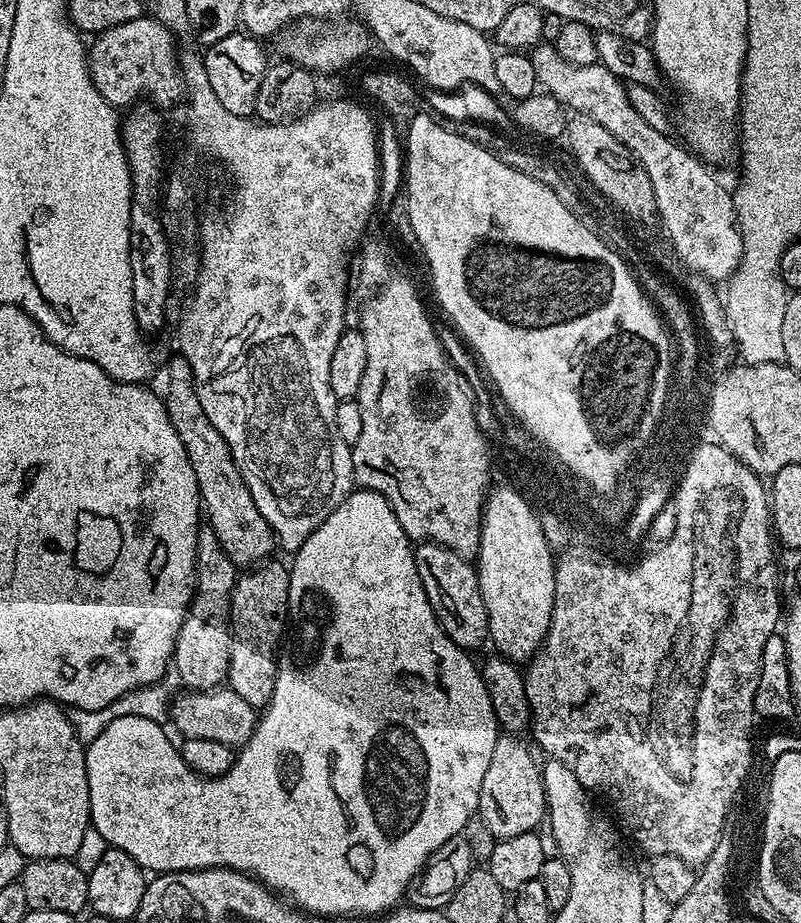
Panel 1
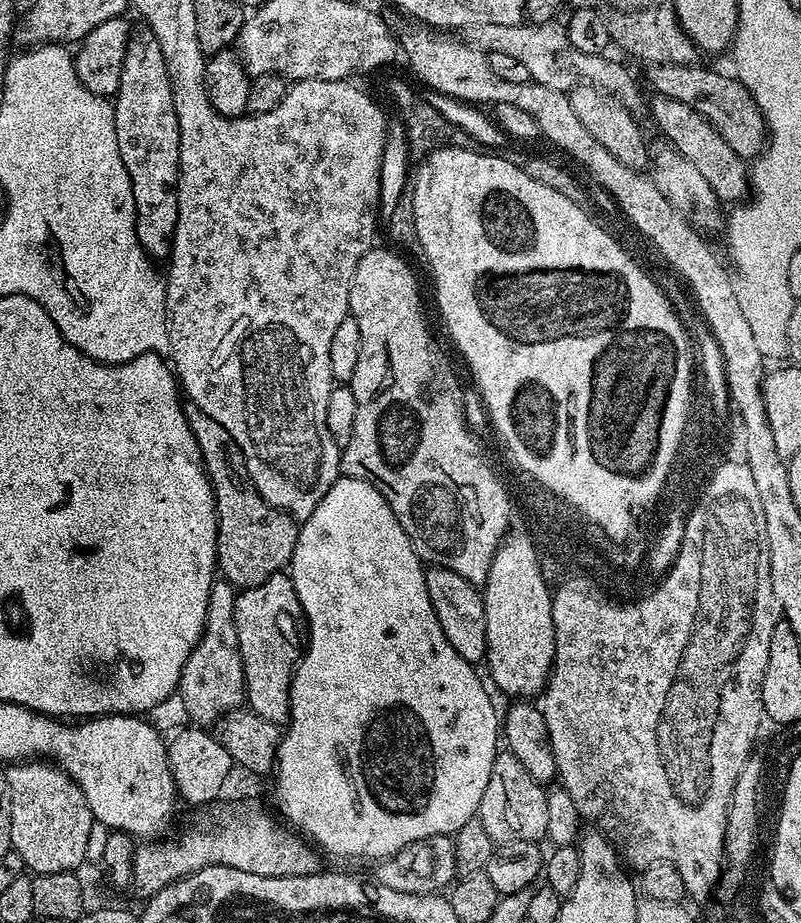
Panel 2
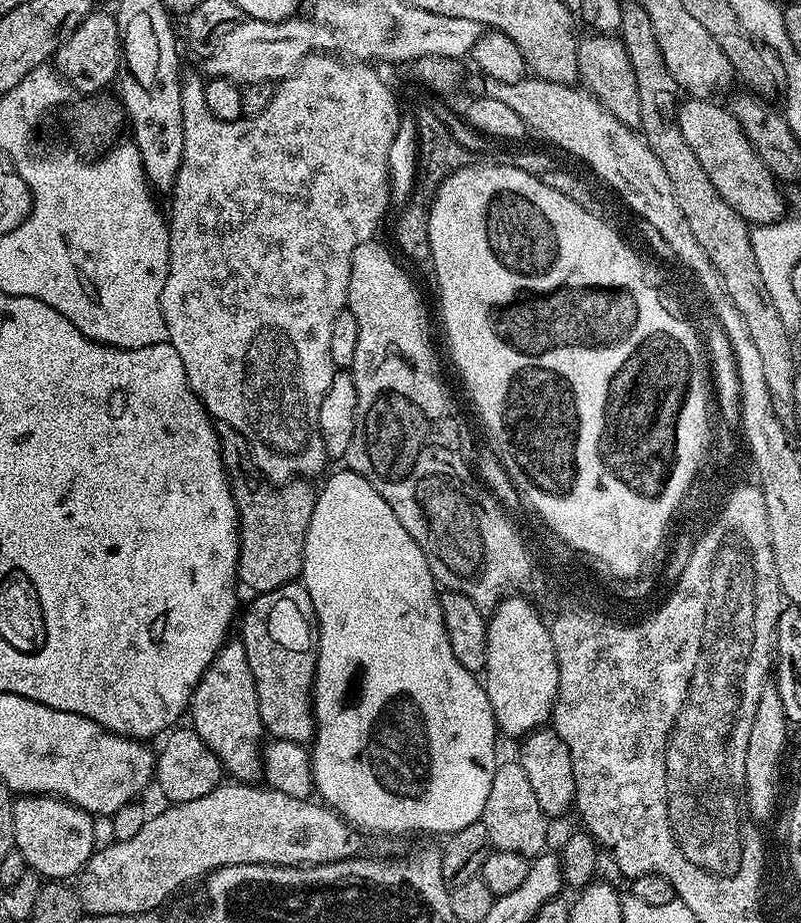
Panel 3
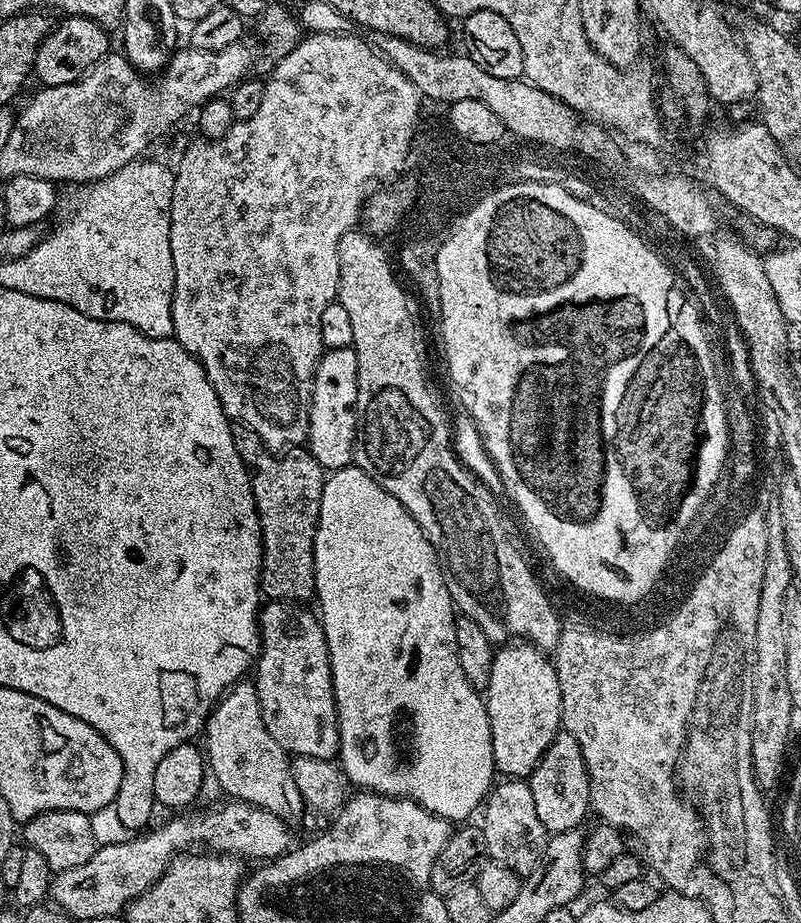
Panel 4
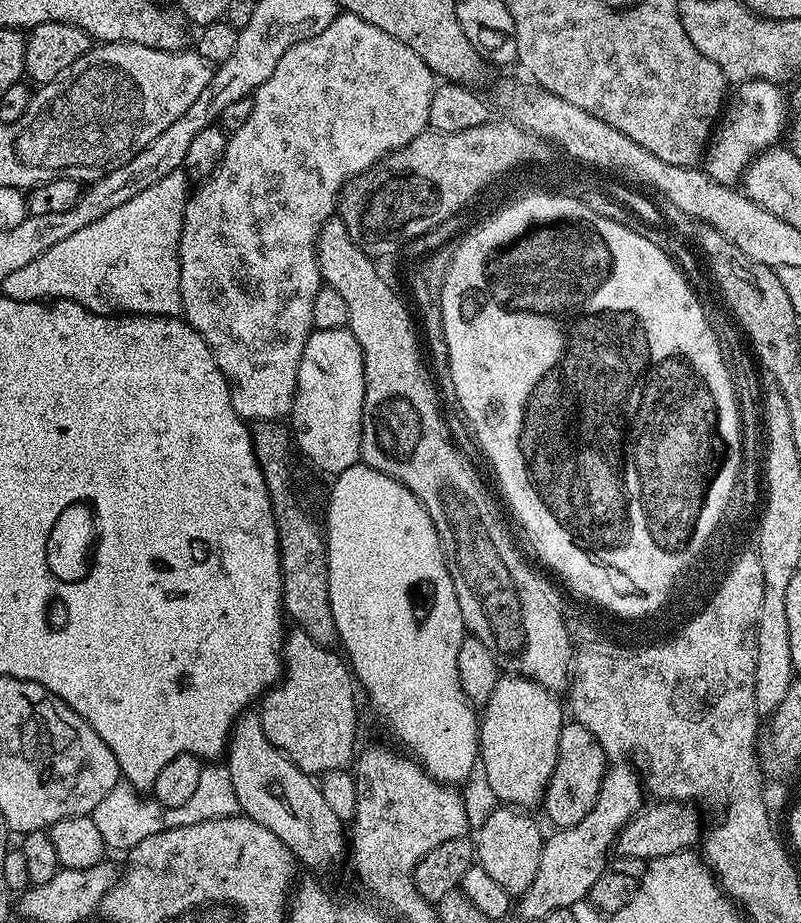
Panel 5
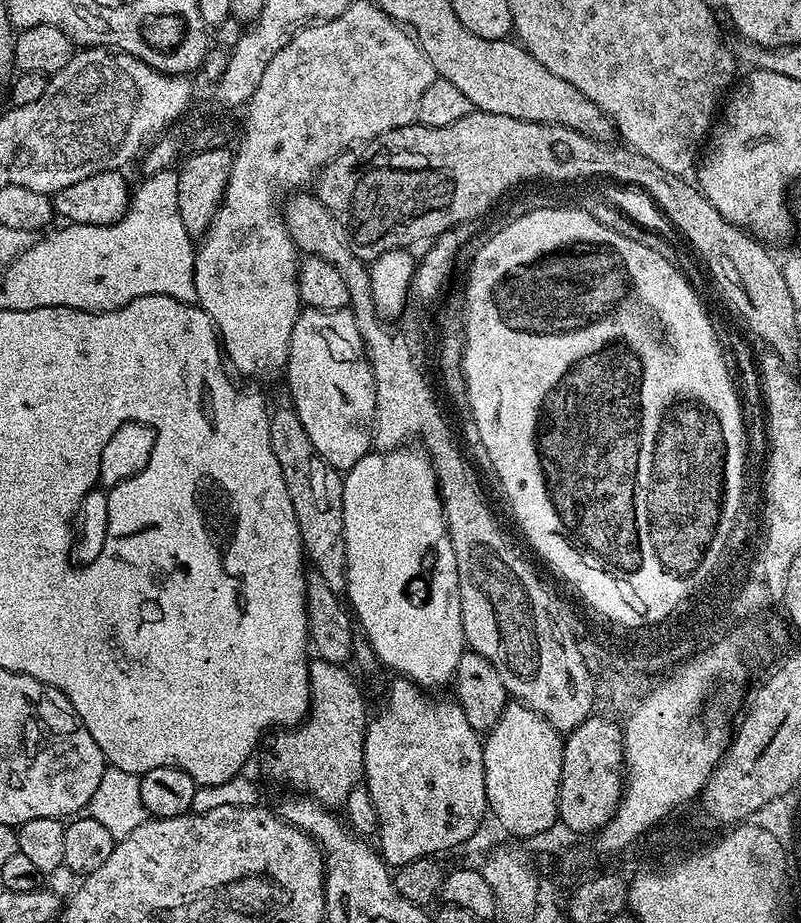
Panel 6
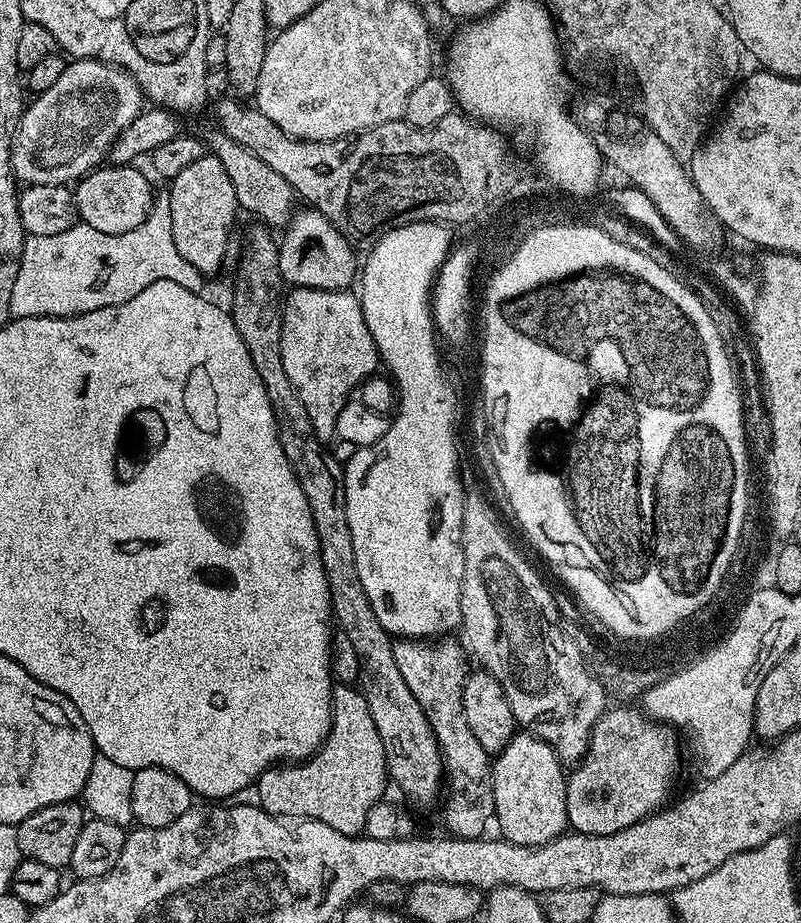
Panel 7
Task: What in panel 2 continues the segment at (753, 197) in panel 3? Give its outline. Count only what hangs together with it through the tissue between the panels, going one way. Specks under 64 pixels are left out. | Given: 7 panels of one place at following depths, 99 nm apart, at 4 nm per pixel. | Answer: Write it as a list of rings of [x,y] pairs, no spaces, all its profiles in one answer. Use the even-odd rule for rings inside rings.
[[[659,94],[653,95],[652,98],[650,114],[652,110],[652,120],[656,123],[657,130],[664,135],[662,137],[668,144],[680,152],[682,158],[690,162],[706,178],[716,199],[721,202],[743,201],[750,192],[749,165],[723,141],[711,122],[704,118],[698,110],[694,110],[674,98]]]

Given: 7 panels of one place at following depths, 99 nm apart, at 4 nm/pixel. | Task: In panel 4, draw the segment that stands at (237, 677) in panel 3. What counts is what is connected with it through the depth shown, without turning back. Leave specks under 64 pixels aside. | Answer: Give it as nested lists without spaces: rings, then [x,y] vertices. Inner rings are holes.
[[[245,678],[232,685],[212,707],[208,722],[204,725],[202,733],[203,751],[206,753],[206,768],[216,779],[216,784],[225,792],[225,797],[239,800],[245,804],[252,804],[256,808],[266,810],[285,822],[293,822],[306,812],[306,805],[302,794],[298,794],[298,786],[294,782],[292,773],[292,760],[289,753],[285,752],[270,730],[266,730],[266,722],[262,722],[262,706],[258,698],[258,690],[251,679]]]

